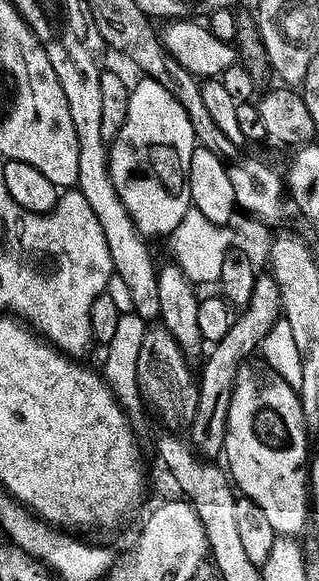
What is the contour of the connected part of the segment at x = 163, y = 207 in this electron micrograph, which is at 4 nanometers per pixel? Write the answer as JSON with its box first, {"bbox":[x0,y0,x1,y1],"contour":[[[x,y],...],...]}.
{"bbox":[108,78,195,237],"contour":[[[141,78],[137,85],[134,83],[130,87],[129,94],[126,121],[108,145],[111,182],[144,237],[168,237],[183,222],[183,218],[190,215],[193,203],[189,185],[191,156],[195,147],[191,118],[187,110],[173,97],[171,90],[167,90],[157,80]]]}

